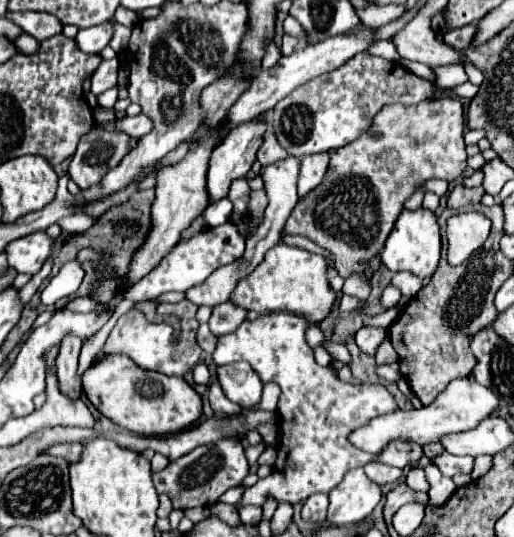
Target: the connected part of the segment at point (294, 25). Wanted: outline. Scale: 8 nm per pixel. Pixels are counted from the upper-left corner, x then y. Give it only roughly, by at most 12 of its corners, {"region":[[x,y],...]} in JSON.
{"region":[[293,16],[285,18],[285,32],[299,38],[303,28]]}

